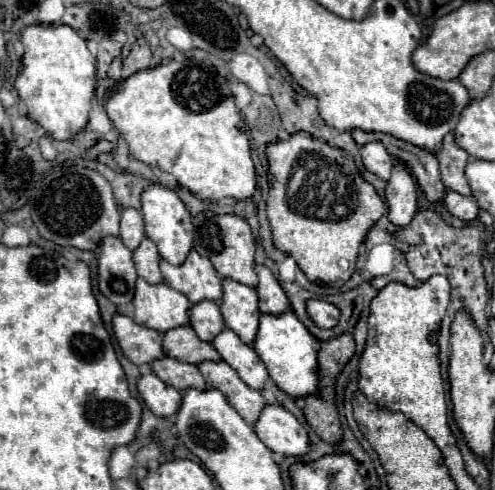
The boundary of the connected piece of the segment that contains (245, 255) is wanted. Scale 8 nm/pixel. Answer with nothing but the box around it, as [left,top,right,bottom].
[194,212,258,288]

